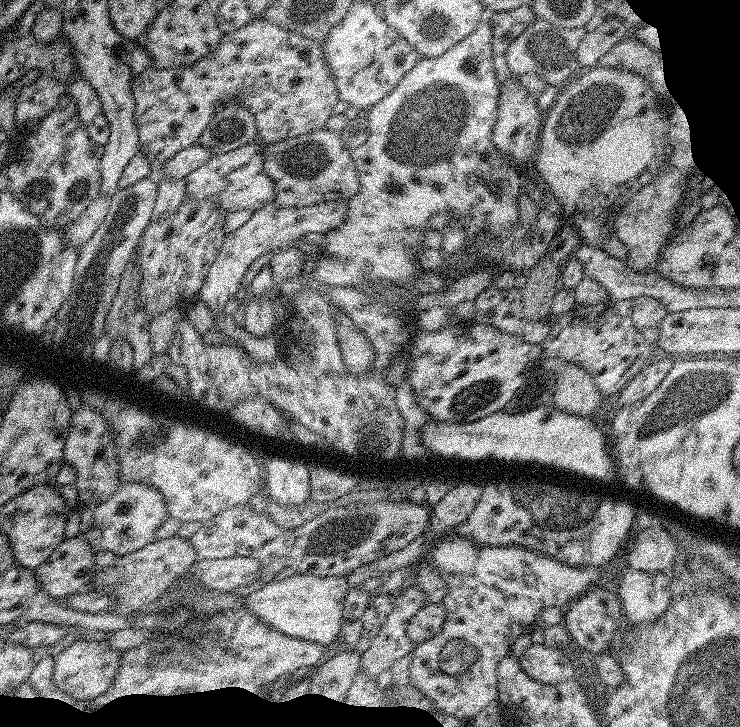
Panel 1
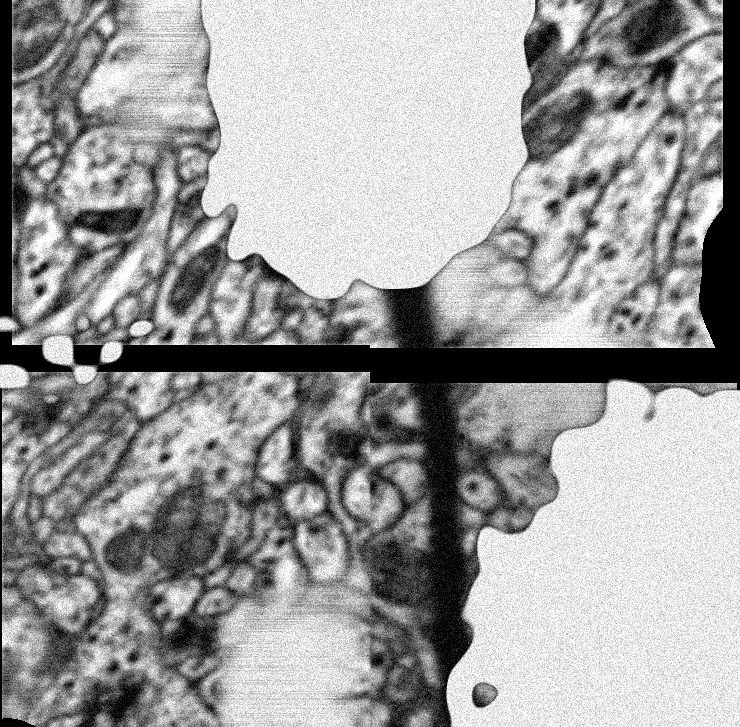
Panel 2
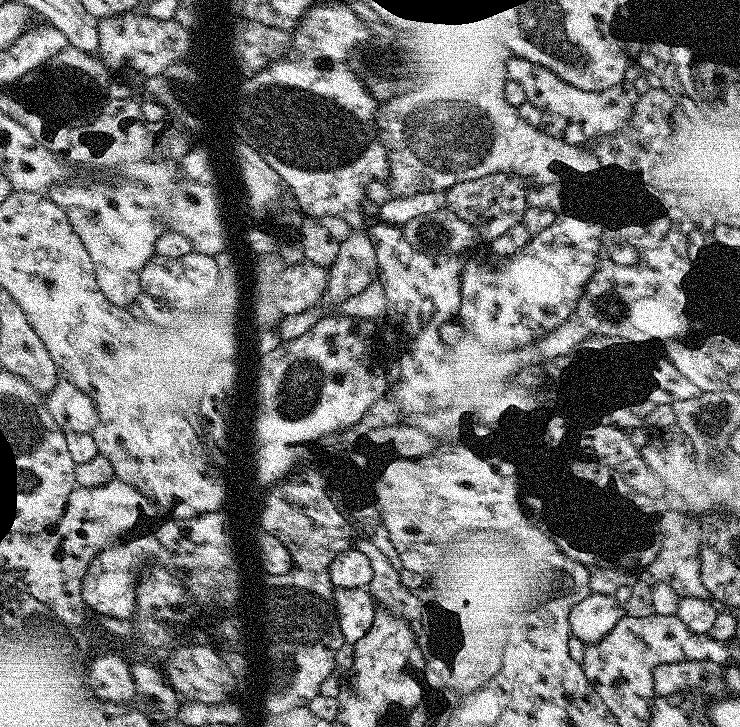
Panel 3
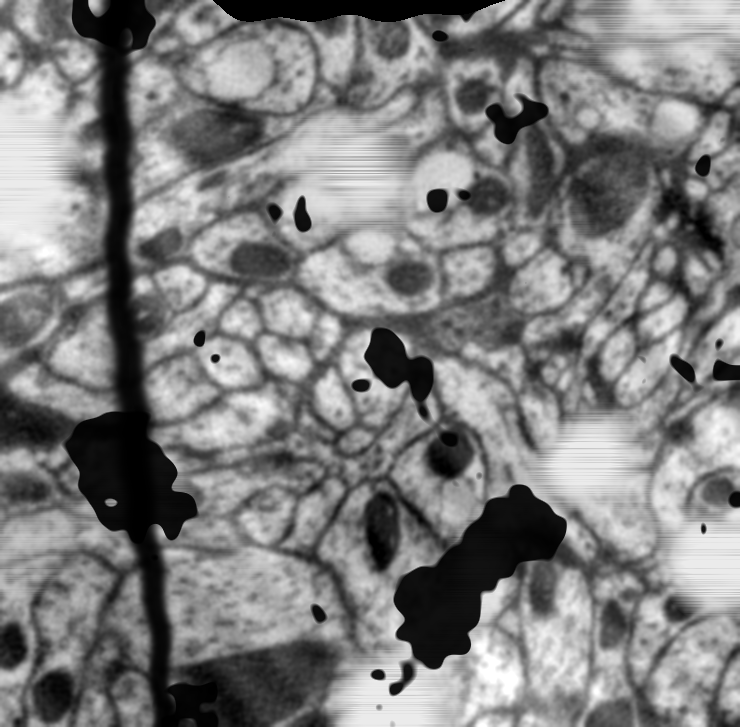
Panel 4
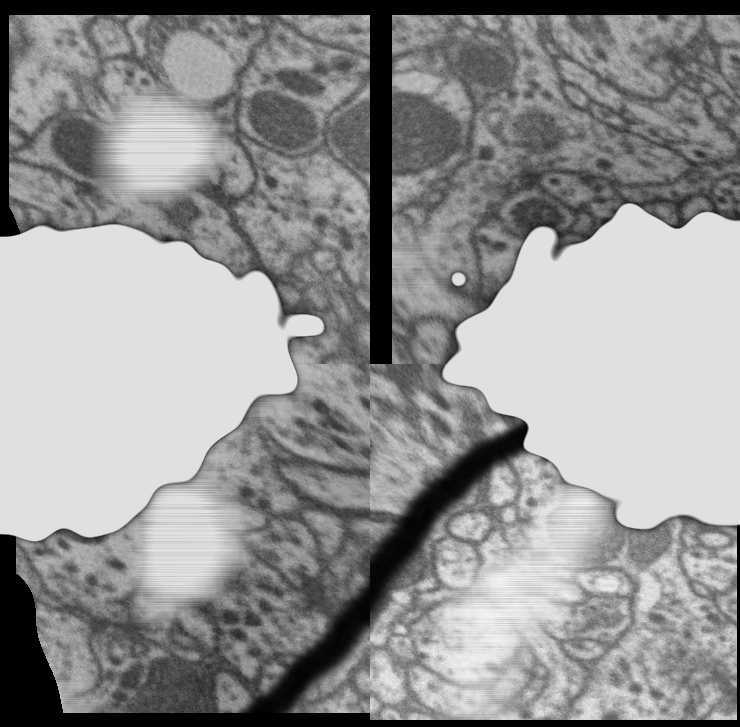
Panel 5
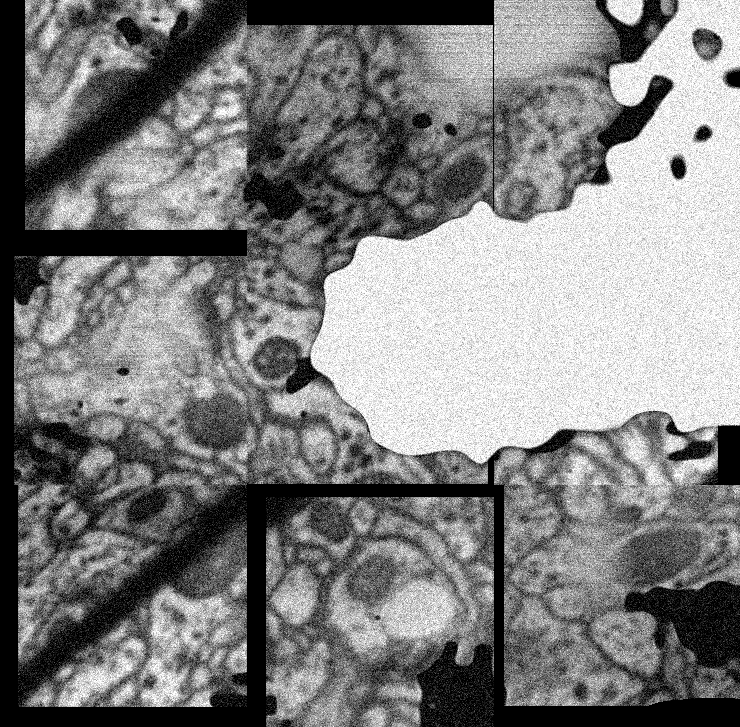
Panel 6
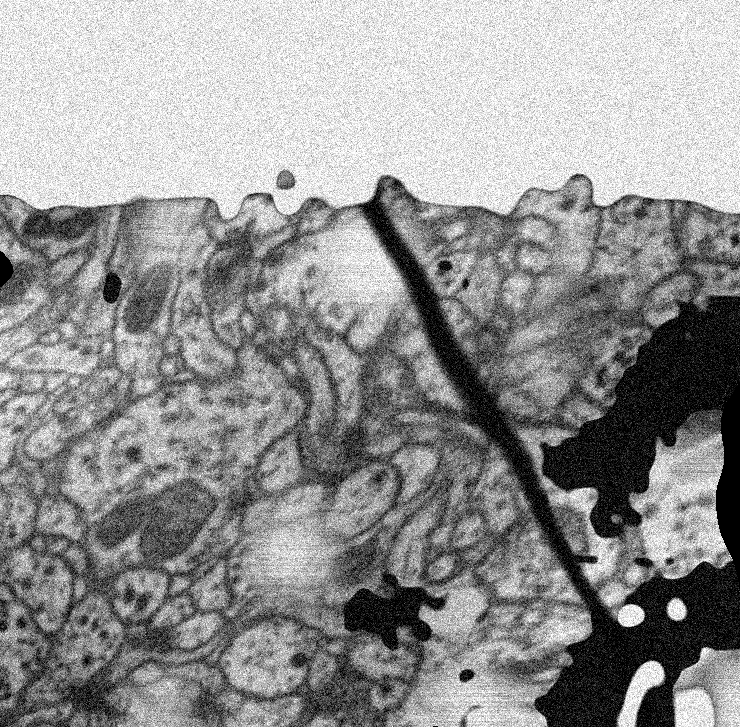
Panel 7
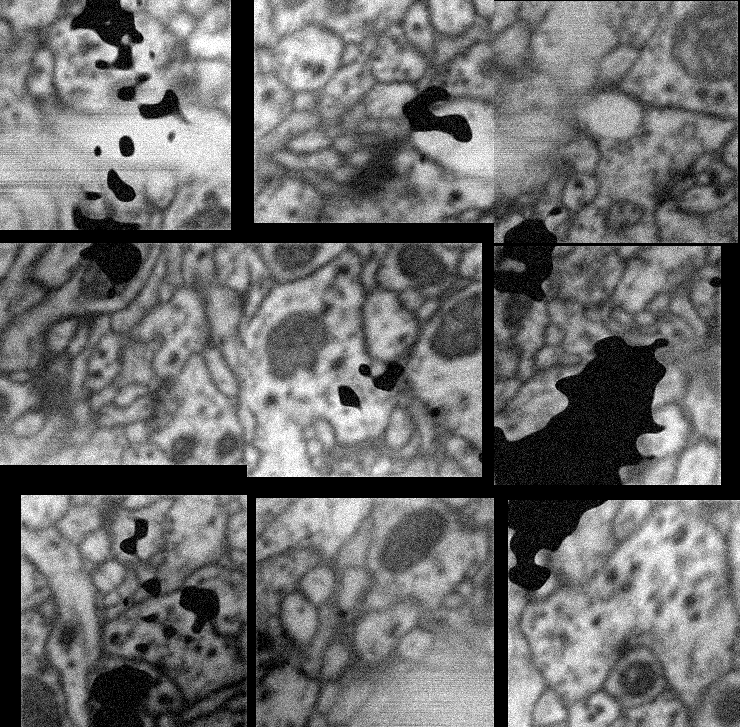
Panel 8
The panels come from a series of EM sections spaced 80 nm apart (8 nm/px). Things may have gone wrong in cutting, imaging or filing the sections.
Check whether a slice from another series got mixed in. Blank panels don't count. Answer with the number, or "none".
4

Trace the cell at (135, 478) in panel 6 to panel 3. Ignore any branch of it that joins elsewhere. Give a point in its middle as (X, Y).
(350, 572)

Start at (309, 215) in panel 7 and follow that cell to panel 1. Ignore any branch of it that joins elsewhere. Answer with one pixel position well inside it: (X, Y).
(308, 166)

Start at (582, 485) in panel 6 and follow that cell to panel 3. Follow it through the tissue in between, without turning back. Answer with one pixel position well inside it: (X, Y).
(356, 612)

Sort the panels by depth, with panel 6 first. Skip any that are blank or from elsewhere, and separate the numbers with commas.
6, 1, 8, 7, 2, 5, 3

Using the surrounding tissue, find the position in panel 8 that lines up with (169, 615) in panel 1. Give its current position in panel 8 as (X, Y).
(357, 149)

